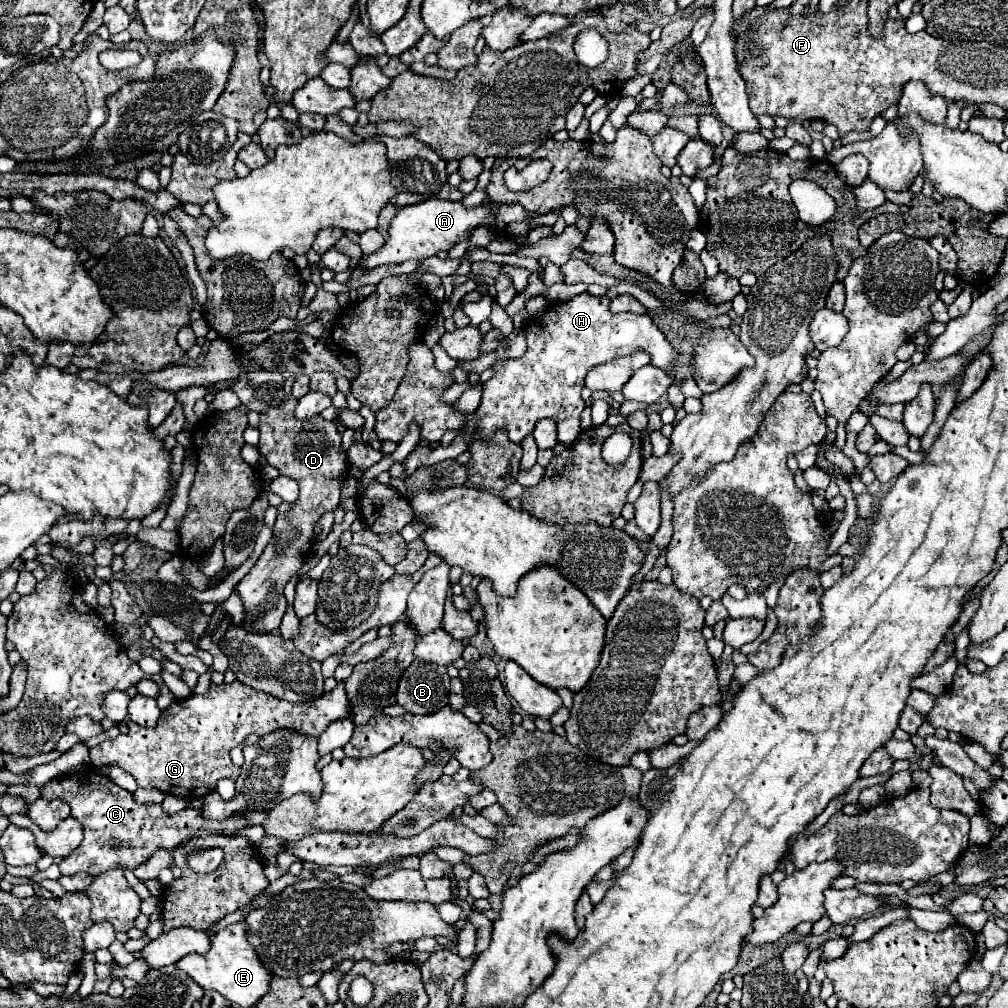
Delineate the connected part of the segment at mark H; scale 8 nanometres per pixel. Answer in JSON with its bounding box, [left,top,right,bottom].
[463,293,681,447]

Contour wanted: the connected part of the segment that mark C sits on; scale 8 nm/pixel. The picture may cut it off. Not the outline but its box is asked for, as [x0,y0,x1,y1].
[41,765,249,875]

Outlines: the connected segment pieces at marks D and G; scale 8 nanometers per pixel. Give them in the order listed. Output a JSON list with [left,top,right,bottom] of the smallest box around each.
[[235,395,349,633],[91,681,349,801]]

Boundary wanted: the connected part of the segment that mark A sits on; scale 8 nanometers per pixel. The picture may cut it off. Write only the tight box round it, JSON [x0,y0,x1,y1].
[359,199,491,269]

